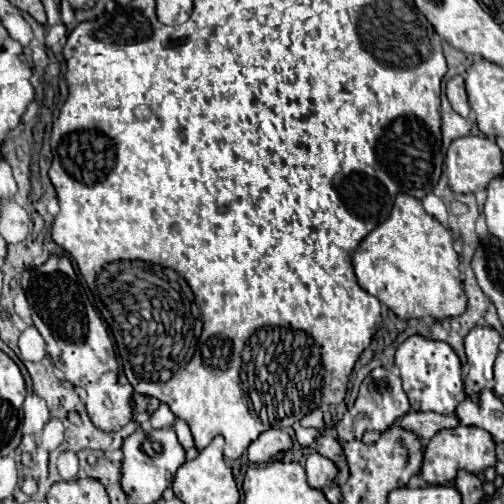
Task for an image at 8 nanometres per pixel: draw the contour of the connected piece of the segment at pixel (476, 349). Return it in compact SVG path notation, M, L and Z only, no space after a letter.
M474 326L464 338L468 356L468 374L464 378L464 390L470 398L476 398L478 392L486 386L486 382L493 379L498 344L500 334L492 326Z

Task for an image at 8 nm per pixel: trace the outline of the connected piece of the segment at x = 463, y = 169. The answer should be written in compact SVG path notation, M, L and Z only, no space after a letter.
M470 134L456 138L446 152L446 172L448 172L450 188L460 194L474 194L478 190L484 190L492 178L500 176L500 168L502 168L502 152L498 144L488 136Z

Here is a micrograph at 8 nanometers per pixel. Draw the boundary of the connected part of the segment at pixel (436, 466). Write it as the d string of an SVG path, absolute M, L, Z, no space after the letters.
M456 426L450 430L436 432L434 438L426 442L420 478L424 478L428 484L448 484L448 482L454 482L458 470L480 474L494 464L496 464L496 454L494 454L492 436L488 436L488 432L476 426Z

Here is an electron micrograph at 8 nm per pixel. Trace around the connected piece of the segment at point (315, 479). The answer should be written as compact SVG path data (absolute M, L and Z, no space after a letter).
M312 452L306 458L306 474L308 474L308 484L316 490L322 490L324 486L334 482L338 470L332 464L332 460L328 460L318 452Z

